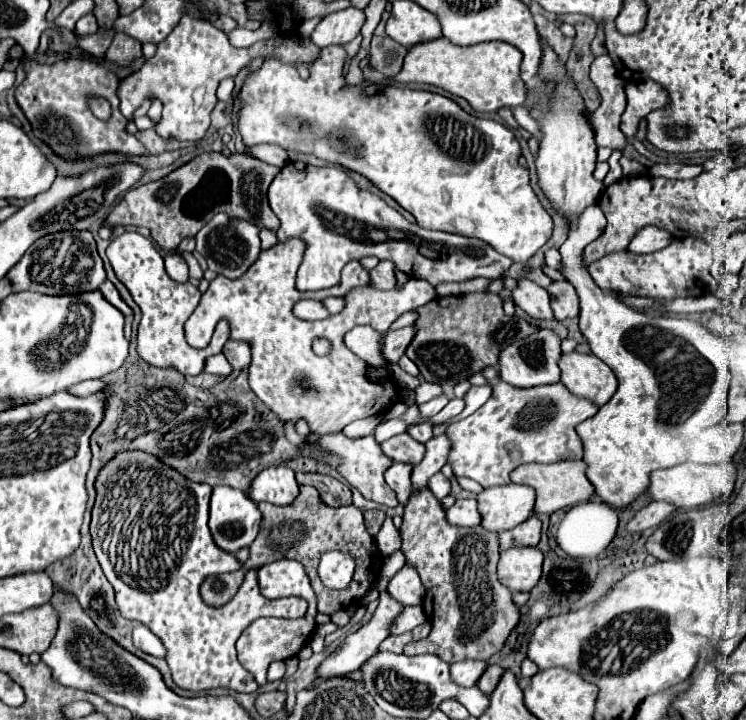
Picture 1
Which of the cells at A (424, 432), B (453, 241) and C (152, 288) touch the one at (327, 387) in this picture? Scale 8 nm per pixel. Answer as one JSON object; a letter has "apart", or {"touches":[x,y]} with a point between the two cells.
{"A":"apart","B":{"touches":[300,264]},"C":{"touches":[212,334]}}

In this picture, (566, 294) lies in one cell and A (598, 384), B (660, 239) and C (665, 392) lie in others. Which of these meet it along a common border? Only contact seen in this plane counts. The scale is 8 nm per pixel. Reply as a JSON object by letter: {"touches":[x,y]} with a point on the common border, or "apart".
{"A":"apart","B":"apart","C":{"touches":[576,293]}}

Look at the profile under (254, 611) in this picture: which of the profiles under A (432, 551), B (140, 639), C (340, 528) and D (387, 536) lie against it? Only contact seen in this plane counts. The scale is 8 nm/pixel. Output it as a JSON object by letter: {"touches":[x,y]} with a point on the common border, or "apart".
{"A":"apart","B":{"touches":[153,634]},"C":{"touches":[218,574]},"D":"apart"}

